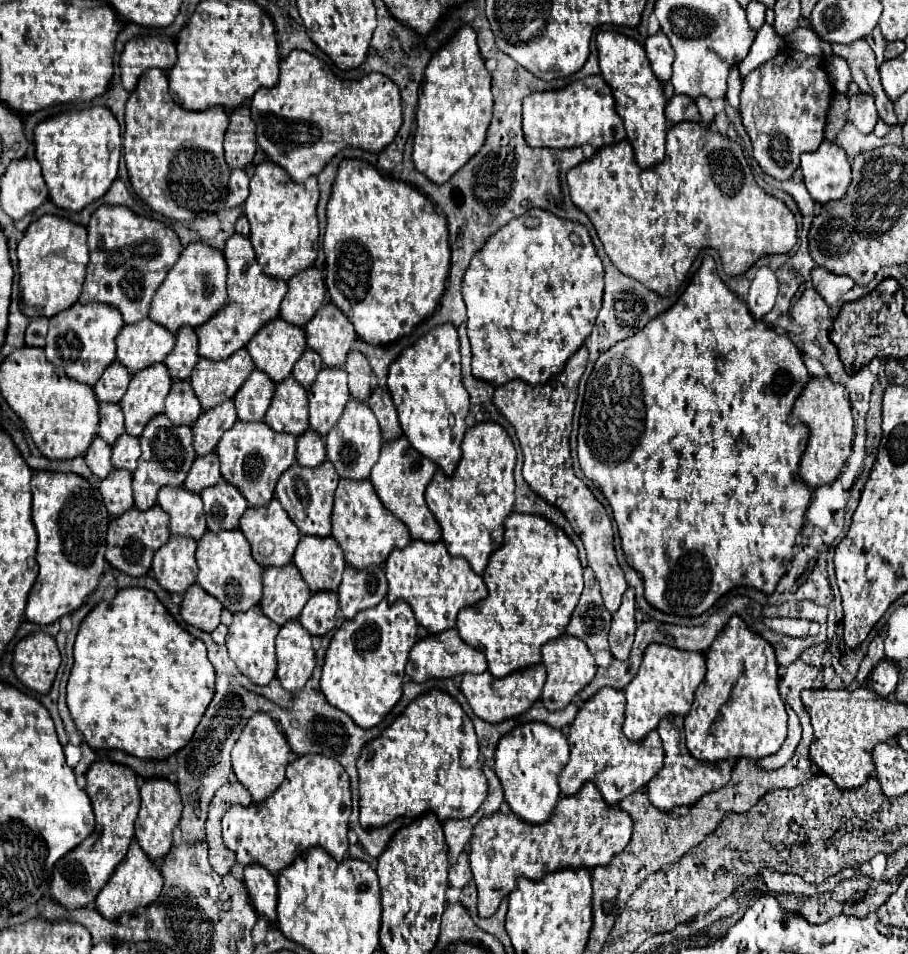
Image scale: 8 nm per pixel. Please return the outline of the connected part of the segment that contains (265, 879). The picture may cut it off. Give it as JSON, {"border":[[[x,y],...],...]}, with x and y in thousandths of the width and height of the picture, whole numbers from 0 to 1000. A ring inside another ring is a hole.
{"border":[[[270,907],[268,923],[272,928],[281,955],[296,965],[303,965],[305,953],[305,923],[298,913],[287,907]]]}

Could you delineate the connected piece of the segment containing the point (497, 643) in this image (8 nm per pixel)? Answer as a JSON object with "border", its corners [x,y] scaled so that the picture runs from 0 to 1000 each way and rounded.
{"border":[[[565,536],[556,544],[554,571],[539,584],[536,596],[530,605],[539,617],[539,624],[532,630],[506,640],[503,659],[508,670],[536,689],[539,705],[543,710],[556,710],[569,701],[596,695],[596,678],[622,664],[622,655],[627,653],[642,619],[642,599],[631,567],[611,548],[605,548],[598,542]]]}

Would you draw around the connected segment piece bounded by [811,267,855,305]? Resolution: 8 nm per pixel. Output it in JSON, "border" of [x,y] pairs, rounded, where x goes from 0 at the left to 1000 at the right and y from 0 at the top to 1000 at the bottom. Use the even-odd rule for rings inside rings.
{"border":[[[895,280],[893,295],[895,295],[895,301],[900,303],[900,307],[913,320],[917,320],[926,309],[931,309],[942,299],[939,292],[935,292],[931,288],[920,288],[920,286],[911,284],[909,280]]]}

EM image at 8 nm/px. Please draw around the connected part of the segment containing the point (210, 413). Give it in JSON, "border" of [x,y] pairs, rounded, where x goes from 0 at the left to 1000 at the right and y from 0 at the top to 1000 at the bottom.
{"border":[[[246,420],[243,425],[237,425],[237,429],[228,429],[219,435],[219,439],[213,445],[213,466],[217,477],[232,475],[243,460],[243,456],[261,441],[259,425],[257,420]]]}

